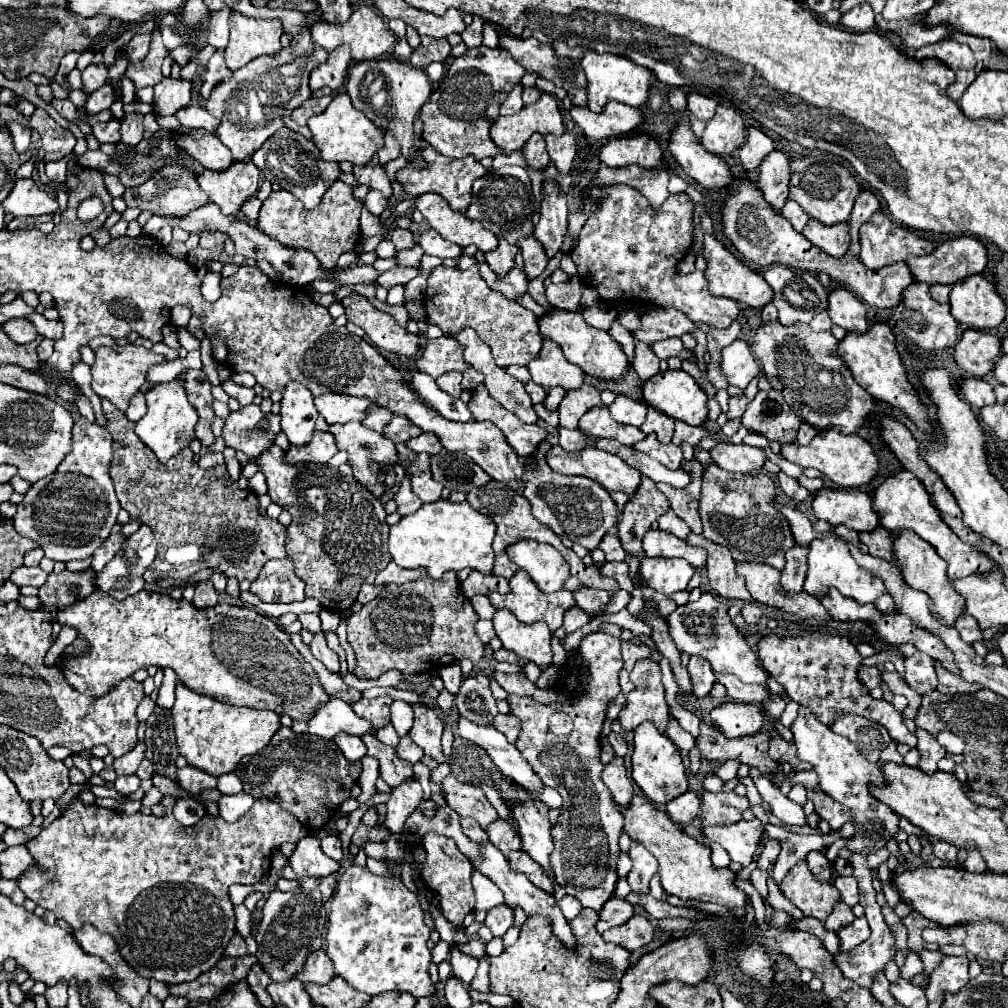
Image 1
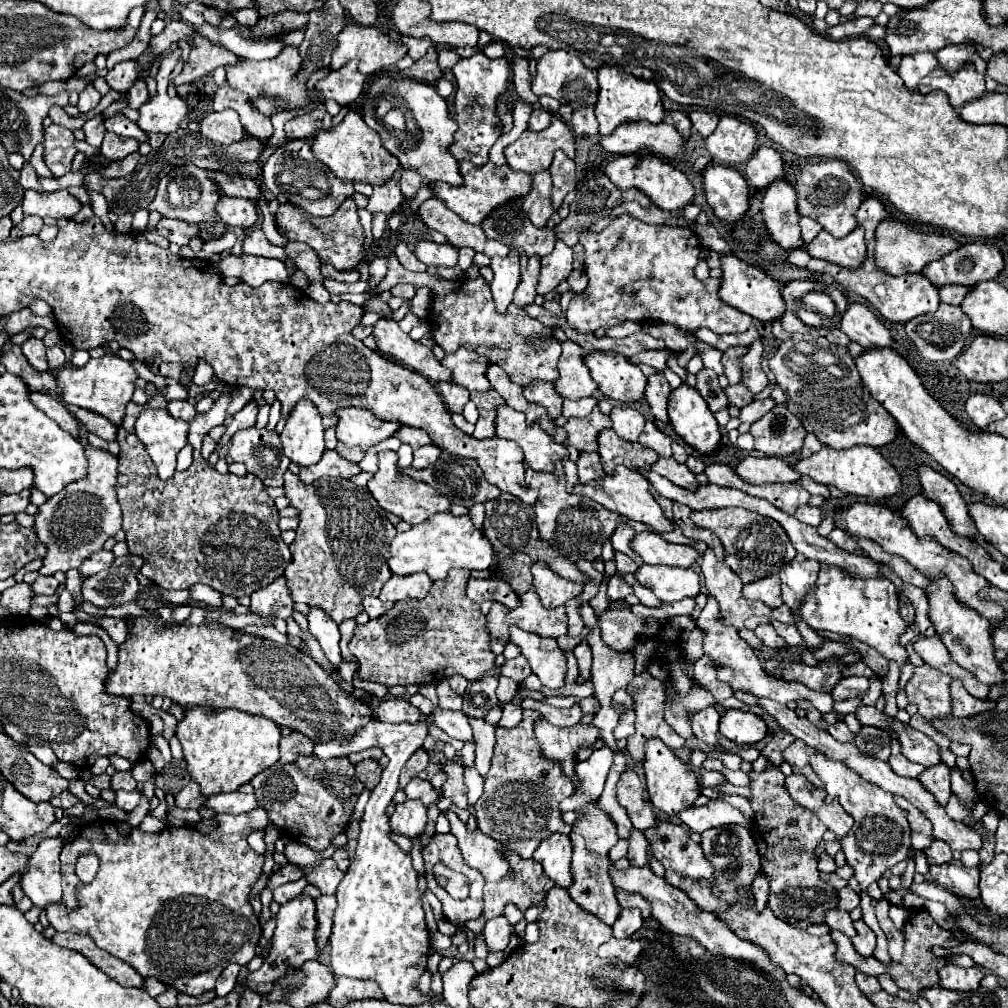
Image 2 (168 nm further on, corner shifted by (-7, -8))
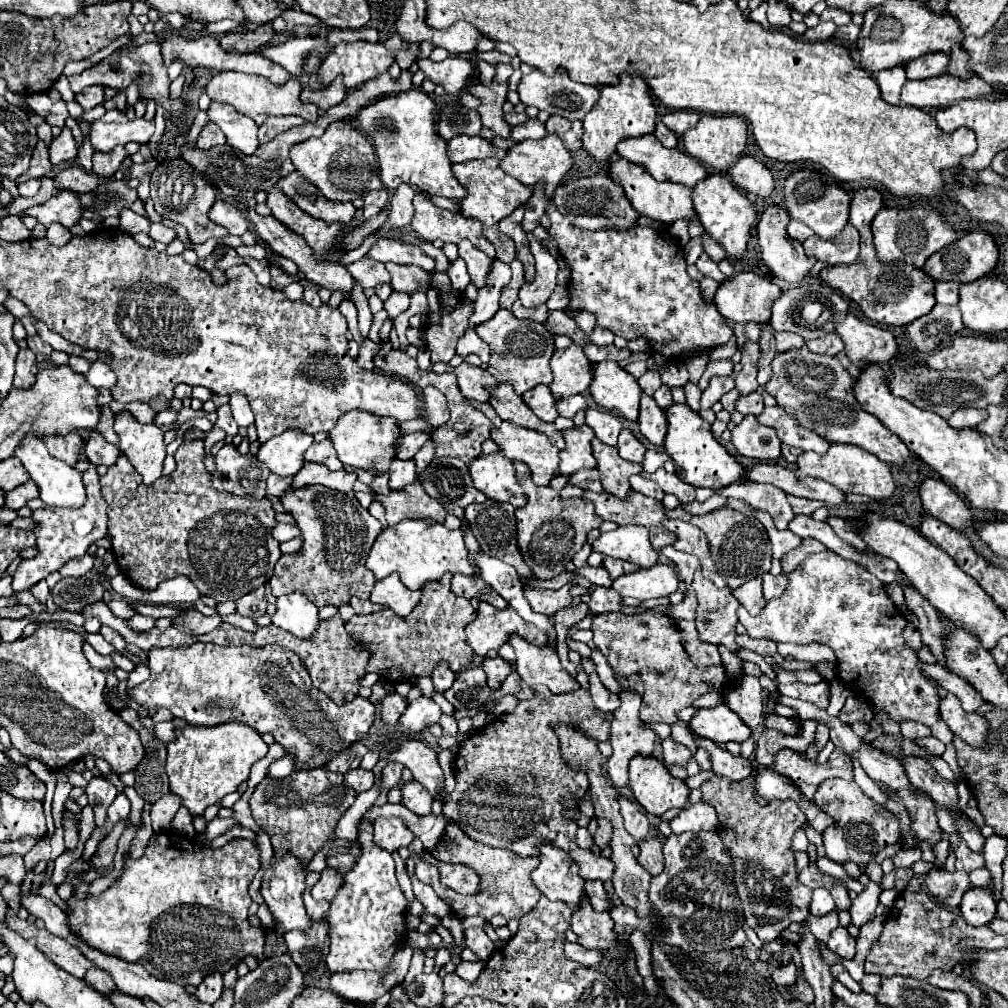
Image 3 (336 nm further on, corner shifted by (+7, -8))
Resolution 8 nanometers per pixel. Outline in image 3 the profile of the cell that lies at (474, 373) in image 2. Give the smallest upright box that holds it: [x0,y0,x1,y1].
[432,362,496,402]

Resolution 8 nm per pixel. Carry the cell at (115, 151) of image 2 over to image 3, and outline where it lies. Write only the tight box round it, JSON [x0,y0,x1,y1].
[92,148,128,178]

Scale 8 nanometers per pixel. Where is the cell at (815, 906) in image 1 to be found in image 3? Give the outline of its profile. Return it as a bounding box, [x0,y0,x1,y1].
[702,776,810,942]

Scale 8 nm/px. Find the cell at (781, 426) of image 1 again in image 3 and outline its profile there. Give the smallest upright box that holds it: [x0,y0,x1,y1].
[732,416,780,462]

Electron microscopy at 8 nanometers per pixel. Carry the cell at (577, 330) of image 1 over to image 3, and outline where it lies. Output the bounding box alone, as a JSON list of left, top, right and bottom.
[590,362,640,422]

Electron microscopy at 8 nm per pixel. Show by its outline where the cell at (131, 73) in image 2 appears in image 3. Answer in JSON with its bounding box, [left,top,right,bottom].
[76,86,104,110]

